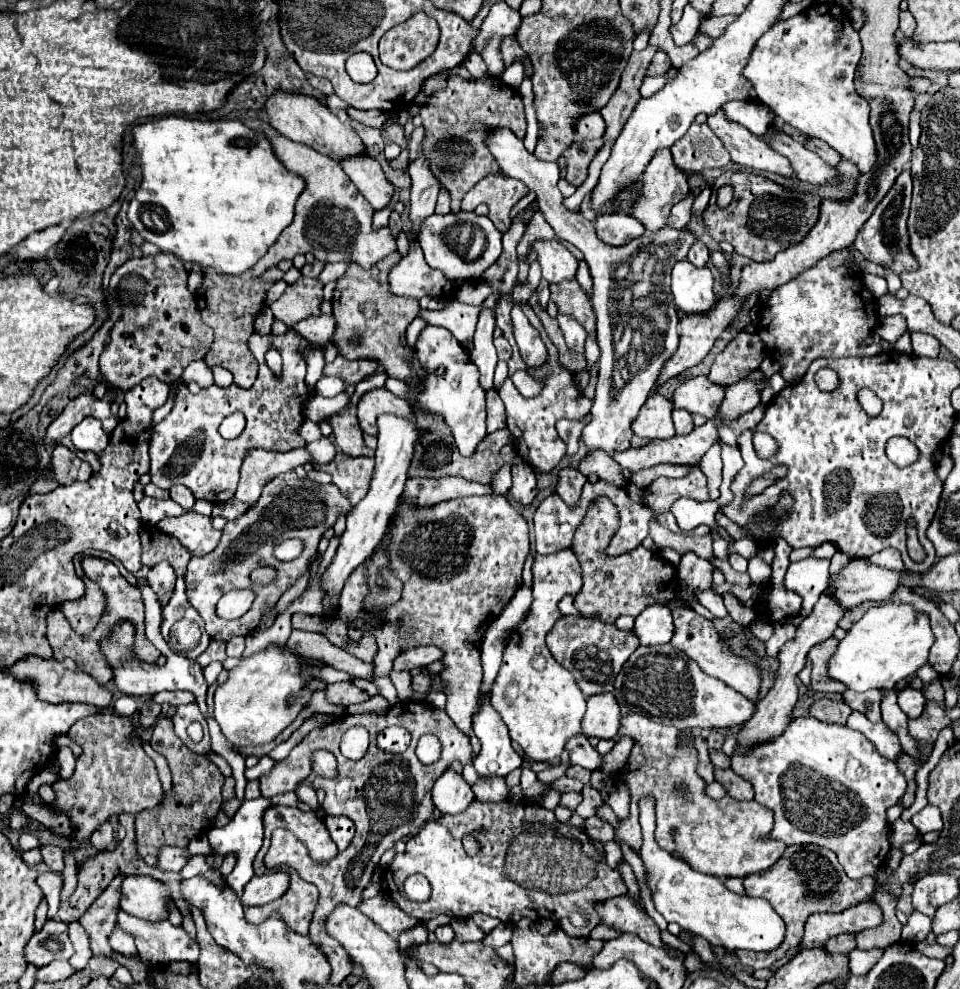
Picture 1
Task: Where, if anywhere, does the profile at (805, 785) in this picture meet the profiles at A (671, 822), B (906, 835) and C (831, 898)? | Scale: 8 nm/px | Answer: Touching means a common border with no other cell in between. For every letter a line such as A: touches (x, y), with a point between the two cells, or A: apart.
A: touches (773, 821)
B: touches (888, 837)
C: touches (836, 858)

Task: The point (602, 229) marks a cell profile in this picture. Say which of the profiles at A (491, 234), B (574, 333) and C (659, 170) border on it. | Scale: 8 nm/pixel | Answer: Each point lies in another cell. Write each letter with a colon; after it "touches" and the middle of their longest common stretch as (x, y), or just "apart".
A: apart
B: apart
C: touches (639, 222)

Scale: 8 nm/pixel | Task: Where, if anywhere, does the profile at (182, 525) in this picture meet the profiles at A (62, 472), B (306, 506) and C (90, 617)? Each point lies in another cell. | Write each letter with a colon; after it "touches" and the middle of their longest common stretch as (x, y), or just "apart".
A: apart
B: touches (210, 551)
C: apart

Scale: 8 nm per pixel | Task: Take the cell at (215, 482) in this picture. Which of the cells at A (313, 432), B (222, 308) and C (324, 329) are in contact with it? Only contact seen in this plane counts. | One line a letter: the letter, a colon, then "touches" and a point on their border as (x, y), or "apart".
A: touches (300, 431)
B: touches (253, 357)
C: touches (299, 334)

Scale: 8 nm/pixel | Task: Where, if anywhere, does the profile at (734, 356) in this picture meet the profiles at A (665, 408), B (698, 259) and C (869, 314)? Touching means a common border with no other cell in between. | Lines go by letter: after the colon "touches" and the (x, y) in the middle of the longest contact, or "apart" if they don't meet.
A: apart
B: apart
C: touches (762, 342)

